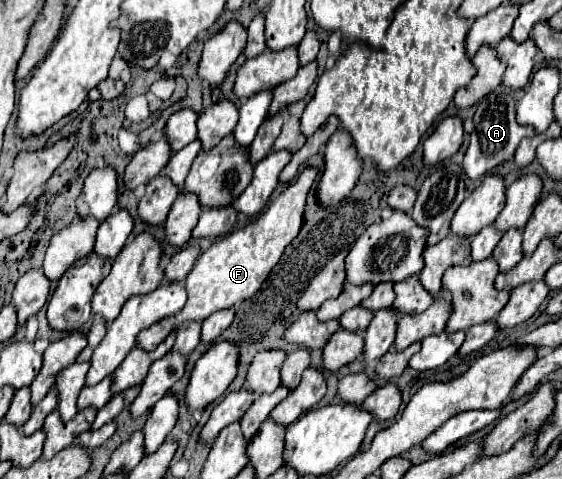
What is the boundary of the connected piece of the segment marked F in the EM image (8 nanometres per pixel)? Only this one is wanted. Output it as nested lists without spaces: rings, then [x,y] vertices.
[[[304,168],[294,184],[286,186],[284,192],[258,216],[254,218],[246,228],[236,230],[220,240],[216,240],[206,252],[200,254],[196,266],[186,278],[186,292],[188,302],[180,314],[174,314],[172,318],[164,318],[156,322],[156,326],[150,326],[148,330],[142,330],[136,338],[136,346],[150,352],[154,350],[170,332],[174,332],[184,322],[202,322],[214,312],[232,308],[256,294],[262,286],[262,282],[268,278],[270,270],[276,266],[280,256],[284,254],[284,248],[298,236],[302,226],[302,212],[306,204],[306,194],[310,186],[314,184],[318,170],[316,168]]]

